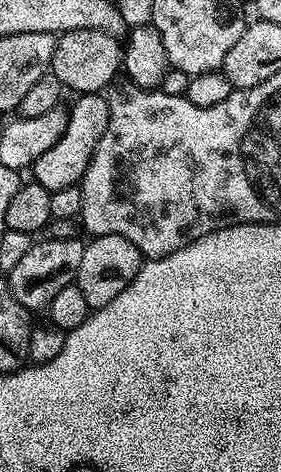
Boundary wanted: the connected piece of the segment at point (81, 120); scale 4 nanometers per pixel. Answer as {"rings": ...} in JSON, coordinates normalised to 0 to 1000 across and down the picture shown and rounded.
{"rings":[[[299,197],[242,235],[242,254],[228,280],[149,333],[114,347],[107,362],[121,367],[125,386],[146,388],[167,405],[206,405],[263,396],[295,379],[335,324],[349,316],[349,299],[363,299],[363,282],[377,282],[377,265],[391,248],[384,212],[356,197]]]}

